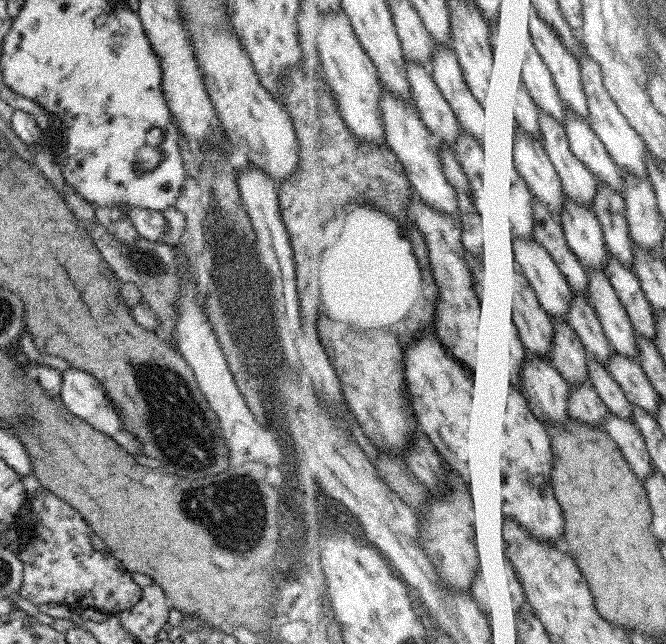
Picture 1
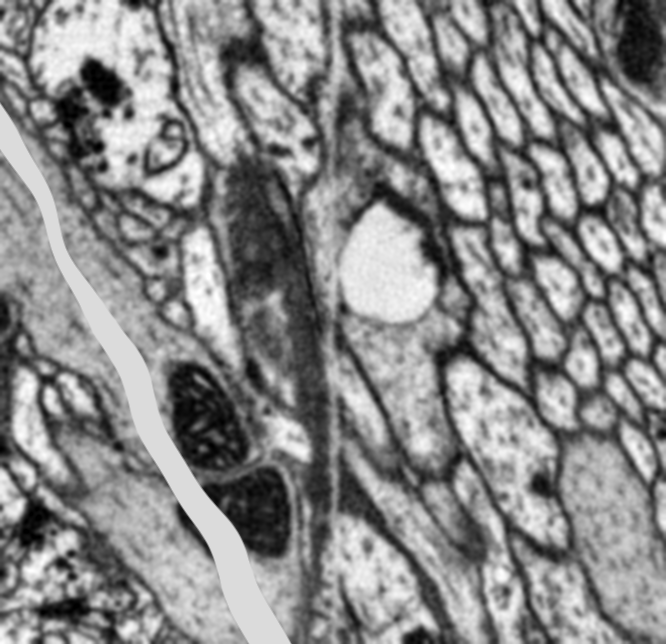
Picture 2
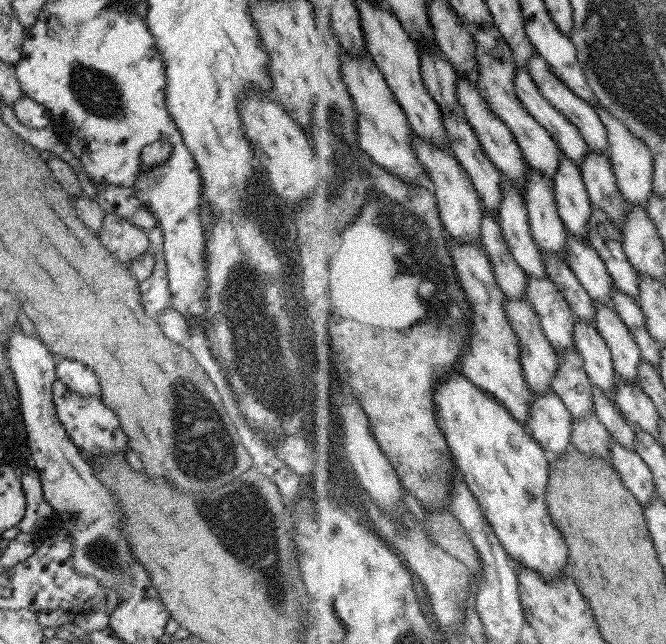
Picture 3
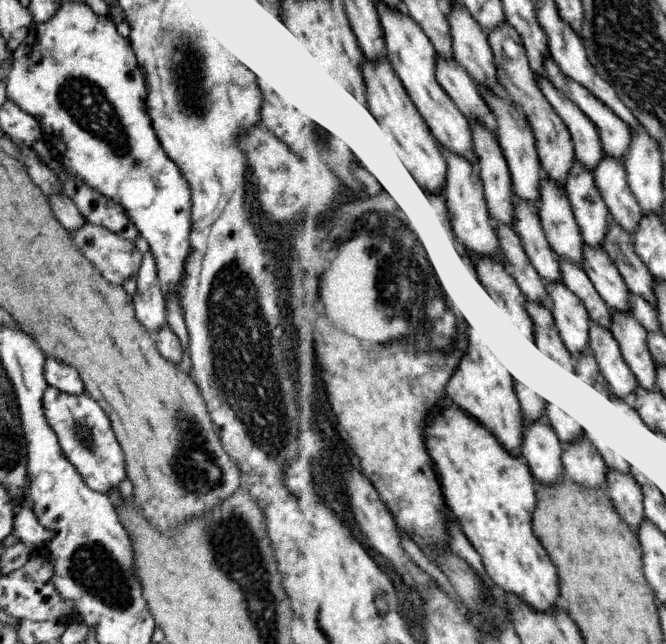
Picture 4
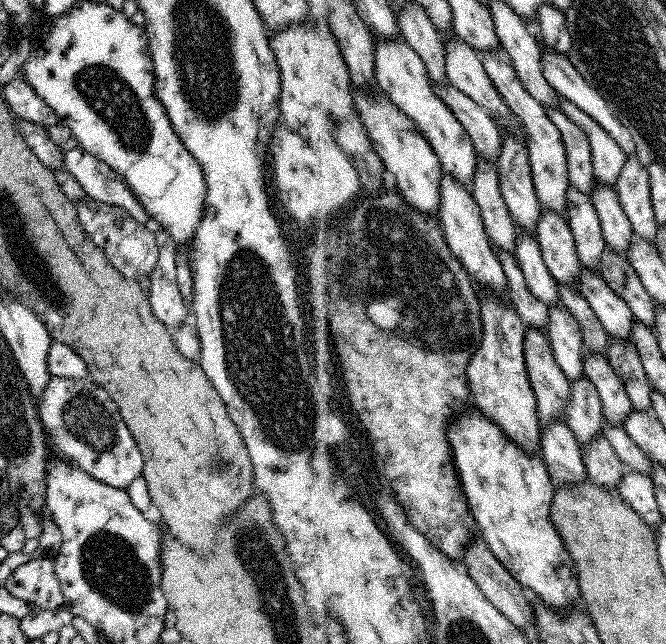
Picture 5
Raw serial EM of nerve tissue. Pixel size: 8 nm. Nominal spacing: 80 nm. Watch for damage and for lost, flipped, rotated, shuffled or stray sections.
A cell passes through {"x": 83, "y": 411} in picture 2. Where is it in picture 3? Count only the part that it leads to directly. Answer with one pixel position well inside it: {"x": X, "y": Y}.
{"x": 79, "y": 379}

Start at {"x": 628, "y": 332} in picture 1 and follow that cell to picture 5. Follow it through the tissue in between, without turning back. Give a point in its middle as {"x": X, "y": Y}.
{"x": 624, "y": 357}

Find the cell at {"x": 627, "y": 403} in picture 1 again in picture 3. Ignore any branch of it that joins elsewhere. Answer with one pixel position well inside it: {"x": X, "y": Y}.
{"x": 610, "y": 413}

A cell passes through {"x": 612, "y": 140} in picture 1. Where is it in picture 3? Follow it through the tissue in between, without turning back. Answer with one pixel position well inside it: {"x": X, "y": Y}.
{"x": 634, "y": 162}

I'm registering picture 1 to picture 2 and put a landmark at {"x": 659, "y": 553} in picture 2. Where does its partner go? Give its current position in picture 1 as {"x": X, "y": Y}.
{"x": 657, "y": 559}

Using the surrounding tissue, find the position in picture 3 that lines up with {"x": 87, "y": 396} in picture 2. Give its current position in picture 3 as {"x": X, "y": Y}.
{"x": 99, "y": 389}

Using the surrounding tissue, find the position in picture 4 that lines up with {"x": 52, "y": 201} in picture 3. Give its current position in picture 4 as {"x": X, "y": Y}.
{"x": 38, "y": 214}

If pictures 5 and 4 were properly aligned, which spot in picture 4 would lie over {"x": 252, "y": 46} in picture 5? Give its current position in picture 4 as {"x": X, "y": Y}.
{"x": 233, "y": 64}

